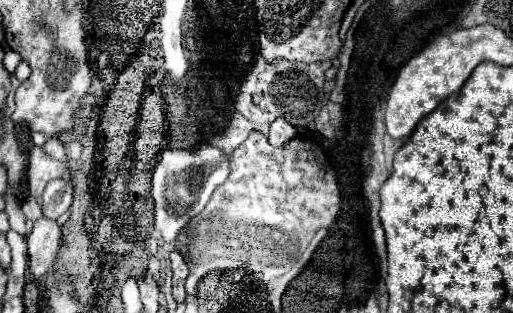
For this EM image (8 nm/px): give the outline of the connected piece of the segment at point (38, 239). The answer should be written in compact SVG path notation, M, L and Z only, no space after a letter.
M40 217L38 221L34 221L32 233L26 237L28 255L30 255L30 273L34 277L46 275L46 271L50 269L58 253L60 239L62 239L62 231L56 221L46 217Z

